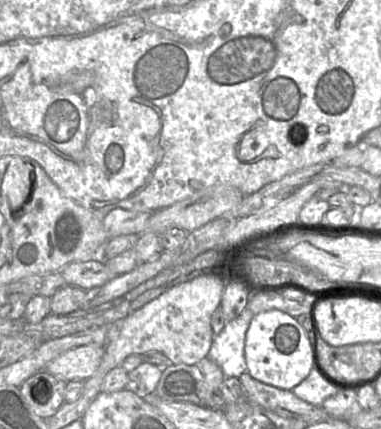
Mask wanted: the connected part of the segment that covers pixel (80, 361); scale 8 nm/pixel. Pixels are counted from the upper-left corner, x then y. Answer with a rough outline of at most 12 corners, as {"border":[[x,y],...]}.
{"border":[[105,347],[72,348],[45,368],[65,381],[90,378]]}

